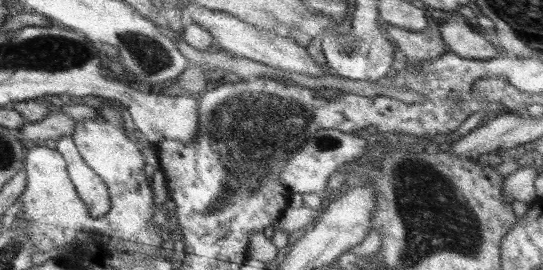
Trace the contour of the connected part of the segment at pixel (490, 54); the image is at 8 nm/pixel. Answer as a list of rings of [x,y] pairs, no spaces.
[[[450,16],[440,25],[440,36],[448,51],[468,59],[485,60],[497,58],[495,41],[492,37],[476,33],[471,25],[459,16]]]

